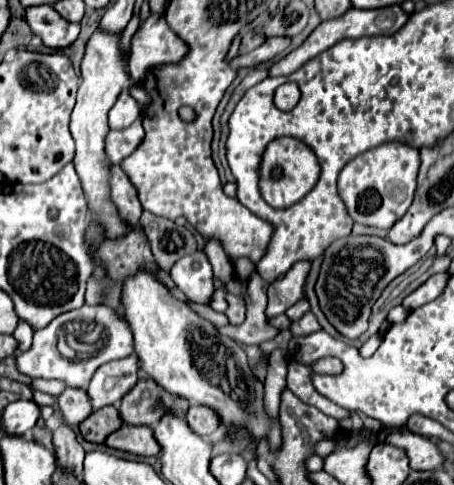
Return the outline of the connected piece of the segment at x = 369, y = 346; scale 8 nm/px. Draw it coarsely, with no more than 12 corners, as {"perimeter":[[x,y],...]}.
{"perimeter":[[379,333],[371,335],[359,349],[361,355],[373,355],[381,345]]}

